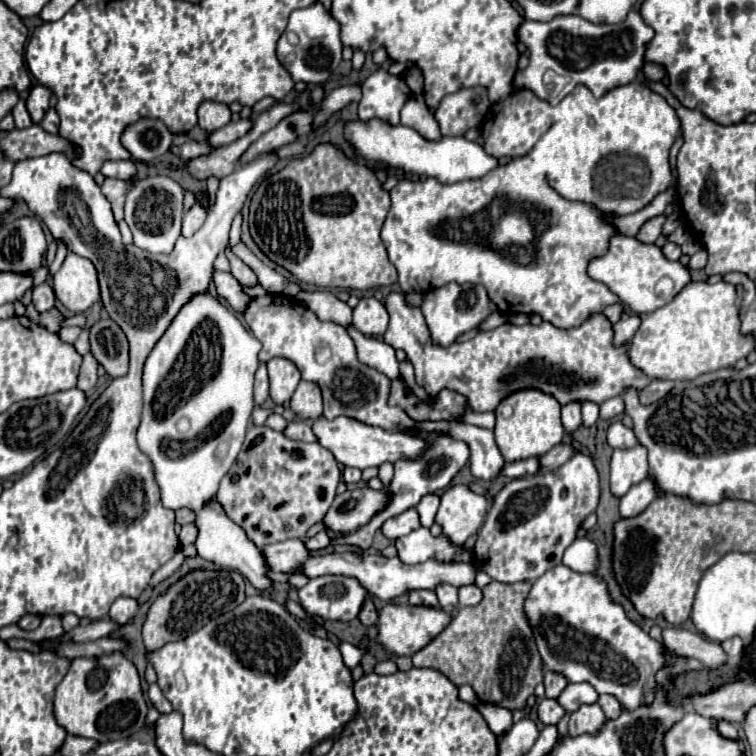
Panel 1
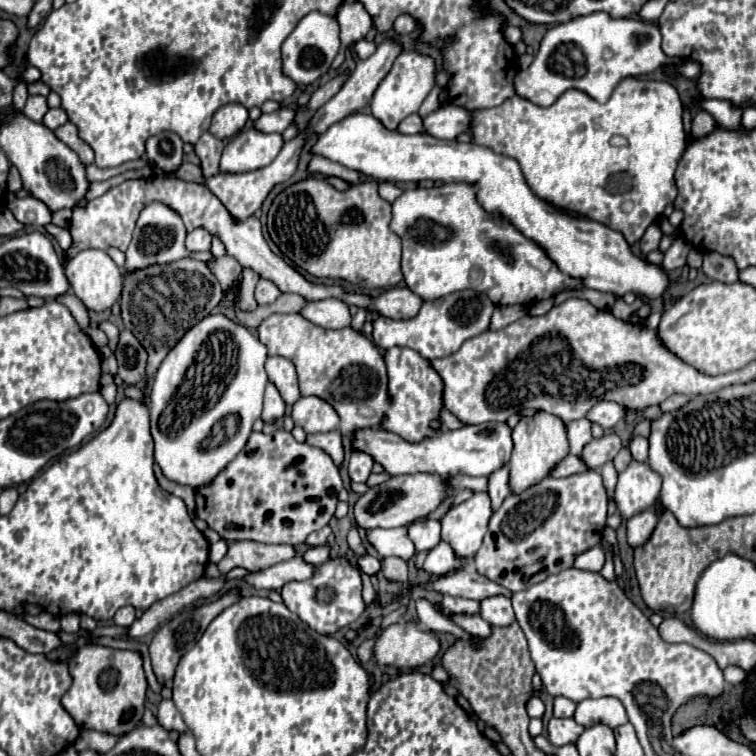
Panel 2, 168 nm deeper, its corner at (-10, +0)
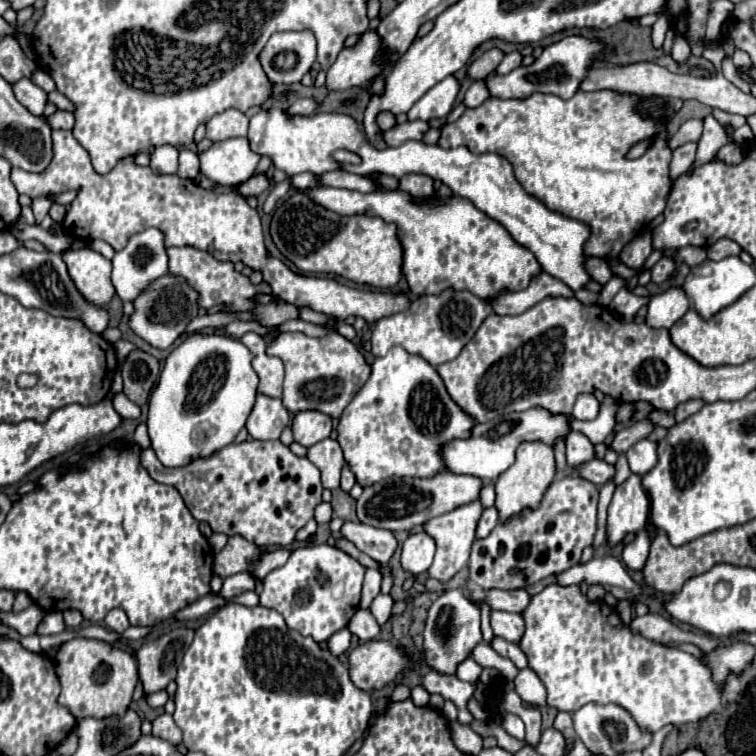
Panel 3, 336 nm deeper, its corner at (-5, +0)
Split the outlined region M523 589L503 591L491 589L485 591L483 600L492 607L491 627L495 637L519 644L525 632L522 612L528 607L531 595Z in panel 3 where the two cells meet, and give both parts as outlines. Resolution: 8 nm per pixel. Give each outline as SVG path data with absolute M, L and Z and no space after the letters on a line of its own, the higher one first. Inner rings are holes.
M524 588L509 591L491 589L485 591L483 600L492 607L492 610L522 614L531 601L531 595L528 594Z
M492 610L490 622L495 637L515 644L521 643L523 632L525 632L525 622L521 614Z

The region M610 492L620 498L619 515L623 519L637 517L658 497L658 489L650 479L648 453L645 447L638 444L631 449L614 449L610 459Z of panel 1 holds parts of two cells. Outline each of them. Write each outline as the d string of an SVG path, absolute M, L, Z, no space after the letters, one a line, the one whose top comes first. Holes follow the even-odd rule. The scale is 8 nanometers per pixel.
M638 444L631 449L614 449L610 459L610 492L621 498L631 487L650 478L648 453Z
M650 478L644 479L644 482L631 487L629 492L620 498L620 518L631 519L637 517L658 497L658 494L658 489L654 487L653 481Z

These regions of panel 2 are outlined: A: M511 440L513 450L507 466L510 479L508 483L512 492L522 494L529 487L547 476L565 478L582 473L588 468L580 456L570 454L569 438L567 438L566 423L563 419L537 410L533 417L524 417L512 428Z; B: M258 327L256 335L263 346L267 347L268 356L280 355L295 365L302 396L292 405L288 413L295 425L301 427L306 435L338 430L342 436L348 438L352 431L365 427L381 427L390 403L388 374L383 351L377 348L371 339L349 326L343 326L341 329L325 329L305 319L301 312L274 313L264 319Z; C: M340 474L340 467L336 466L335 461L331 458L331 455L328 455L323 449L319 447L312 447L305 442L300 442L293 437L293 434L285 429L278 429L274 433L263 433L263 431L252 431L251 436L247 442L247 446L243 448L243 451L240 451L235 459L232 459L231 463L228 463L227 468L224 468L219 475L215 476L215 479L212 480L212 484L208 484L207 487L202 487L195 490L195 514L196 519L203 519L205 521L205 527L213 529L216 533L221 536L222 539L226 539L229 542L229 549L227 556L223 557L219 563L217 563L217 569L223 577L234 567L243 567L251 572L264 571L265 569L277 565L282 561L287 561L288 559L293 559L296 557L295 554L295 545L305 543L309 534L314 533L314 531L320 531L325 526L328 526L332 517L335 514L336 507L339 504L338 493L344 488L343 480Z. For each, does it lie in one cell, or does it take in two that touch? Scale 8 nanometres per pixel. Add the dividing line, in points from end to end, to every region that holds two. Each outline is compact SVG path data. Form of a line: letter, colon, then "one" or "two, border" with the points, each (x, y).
A: two, border (569, 454), (549, 472), (550, 475)
B: two, border (302, 396), (314, 394), (322, 398), (338, 416), (338, 429)
C: two, border (230, 542), (235, 540), (254, 540), (265, 543), (285, 543), (293, 546)

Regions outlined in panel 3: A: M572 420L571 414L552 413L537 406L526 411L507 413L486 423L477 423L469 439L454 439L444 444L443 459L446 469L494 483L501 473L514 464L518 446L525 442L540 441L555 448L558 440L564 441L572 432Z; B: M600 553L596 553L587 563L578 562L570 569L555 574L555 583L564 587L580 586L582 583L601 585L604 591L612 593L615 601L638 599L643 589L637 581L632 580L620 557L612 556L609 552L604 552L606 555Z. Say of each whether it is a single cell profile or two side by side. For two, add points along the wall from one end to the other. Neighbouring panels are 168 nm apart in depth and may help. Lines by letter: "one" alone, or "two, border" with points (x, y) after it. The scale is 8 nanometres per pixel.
A: one
B: one

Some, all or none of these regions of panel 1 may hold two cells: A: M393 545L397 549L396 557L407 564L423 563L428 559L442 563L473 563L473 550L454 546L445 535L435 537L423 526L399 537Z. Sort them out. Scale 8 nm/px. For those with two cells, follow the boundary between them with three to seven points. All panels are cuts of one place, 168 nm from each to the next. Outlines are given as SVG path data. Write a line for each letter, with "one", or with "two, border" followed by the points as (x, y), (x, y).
A: one

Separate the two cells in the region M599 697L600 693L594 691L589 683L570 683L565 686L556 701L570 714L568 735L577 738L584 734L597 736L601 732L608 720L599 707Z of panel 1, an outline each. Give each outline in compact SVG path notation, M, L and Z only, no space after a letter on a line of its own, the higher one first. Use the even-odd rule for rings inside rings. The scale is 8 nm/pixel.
M570 683L565 686L556 700L569 714L578 711L581 706L598 704L600 693L594 691L589 683Z
M599 704L581 706L578 711L570 714L568 735L574 738L584 734L597 736L606 721L608 720Z

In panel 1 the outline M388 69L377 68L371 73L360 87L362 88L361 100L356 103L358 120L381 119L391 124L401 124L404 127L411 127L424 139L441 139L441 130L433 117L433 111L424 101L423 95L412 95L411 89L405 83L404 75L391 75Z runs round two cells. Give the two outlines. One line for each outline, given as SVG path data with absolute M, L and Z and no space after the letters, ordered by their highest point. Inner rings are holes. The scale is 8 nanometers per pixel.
M377 68L360 87L361 100L356 103L358 120L381 119L400 124L400 111L412 97L404 75L391 75L388 69Z
M412 95L400 111L400 124L411 127L424 139L441 139L441 130L433 117L433 111L424 101L423 95Z

